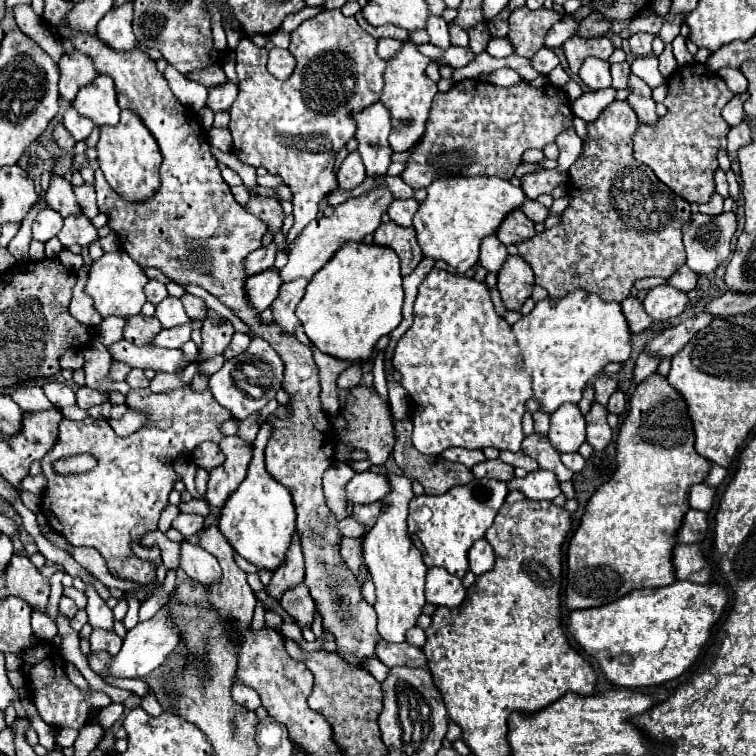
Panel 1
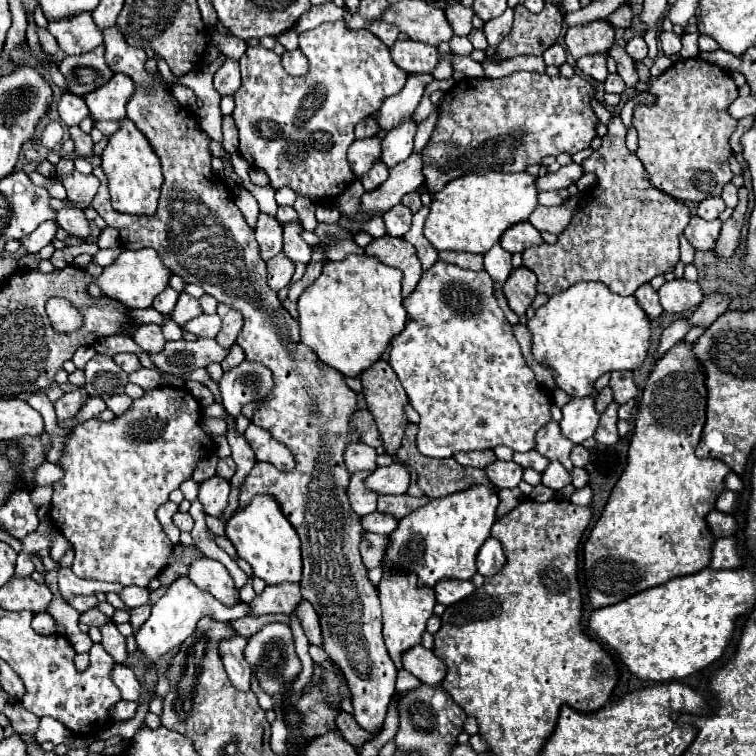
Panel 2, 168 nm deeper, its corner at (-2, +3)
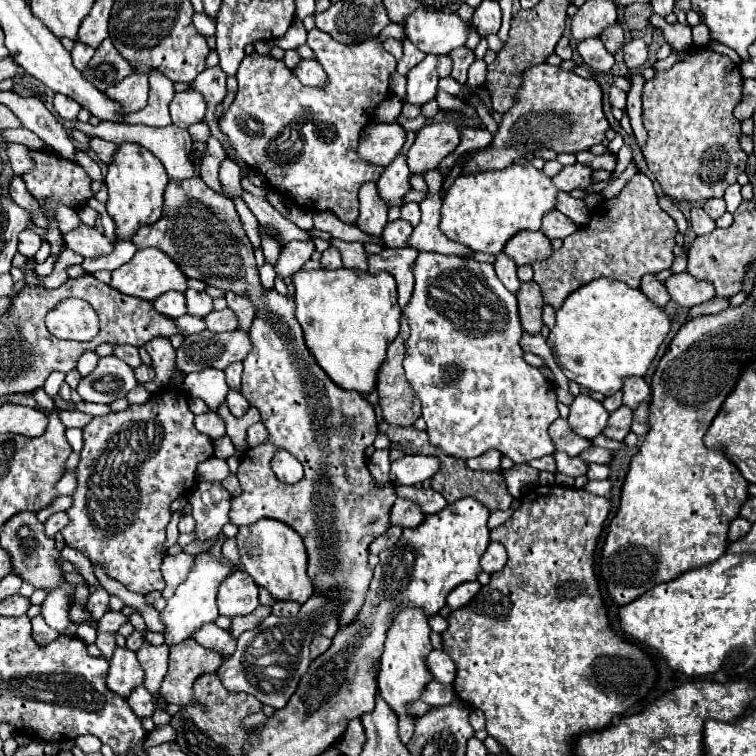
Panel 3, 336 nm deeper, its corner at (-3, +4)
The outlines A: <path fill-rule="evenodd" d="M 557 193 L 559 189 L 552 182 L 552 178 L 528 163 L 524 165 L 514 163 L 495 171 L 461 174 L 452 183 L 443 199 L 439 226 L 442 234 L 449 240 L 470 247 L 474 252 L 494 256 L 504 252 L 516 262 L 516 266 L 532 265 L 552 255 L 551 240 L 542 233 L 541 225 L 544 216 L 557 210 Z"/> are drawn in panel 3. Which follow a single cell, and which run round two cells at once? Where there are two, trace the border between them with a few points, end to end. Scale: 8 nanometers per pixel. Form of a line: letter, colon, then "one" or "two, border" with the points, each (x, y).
A: two, border (540, 230), (525, 229), (519, 231), (504, 245), (503, 251)

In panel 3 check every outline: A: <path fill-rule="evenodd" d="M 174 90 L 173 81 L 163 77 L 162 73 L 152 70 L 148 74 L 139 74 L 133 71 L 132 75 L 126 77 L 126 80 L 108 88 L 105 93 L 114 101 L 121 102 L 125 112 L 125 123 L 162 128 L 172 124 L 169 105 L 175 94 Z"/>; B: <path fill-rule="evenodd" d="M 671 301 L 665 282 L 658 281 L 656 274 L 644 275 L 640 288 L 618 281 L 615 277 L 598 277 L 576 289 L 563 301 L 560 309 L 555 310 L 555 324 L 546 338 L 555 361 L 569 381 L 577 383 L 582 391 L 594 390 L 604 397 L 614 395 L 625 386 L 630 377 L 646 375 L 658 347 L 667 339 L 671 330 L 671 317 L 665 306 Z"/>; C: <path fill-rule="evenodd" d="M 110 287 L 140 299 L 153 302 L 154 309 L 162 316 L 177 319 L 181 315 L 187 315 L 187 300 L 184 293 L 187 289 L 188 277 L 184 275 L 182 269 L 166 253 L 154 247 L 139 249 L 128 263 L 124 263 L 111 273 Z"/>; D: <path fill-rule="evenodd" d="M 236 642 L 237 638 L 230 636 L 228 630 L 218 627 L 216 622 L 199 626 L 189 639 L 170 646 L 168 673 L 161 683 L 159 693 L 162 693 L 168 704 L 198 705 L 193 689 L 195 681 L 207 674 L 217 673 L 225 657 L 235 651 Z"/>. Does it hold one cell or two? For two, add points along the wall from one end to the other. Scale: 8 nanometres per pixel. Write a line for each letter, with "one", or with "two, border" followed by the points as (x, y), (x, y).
A: two, border (147, 74), (149, 85), (147, 102), (142, 108), (125, 114)
B: two, border (639, 289), (655, 304), (664, 308)
C: two, border (183, 293), (181, 291), (164, 292), (153, 302)
D: two, border (190, 638), (204, 647), (216, 649), (224, 657)

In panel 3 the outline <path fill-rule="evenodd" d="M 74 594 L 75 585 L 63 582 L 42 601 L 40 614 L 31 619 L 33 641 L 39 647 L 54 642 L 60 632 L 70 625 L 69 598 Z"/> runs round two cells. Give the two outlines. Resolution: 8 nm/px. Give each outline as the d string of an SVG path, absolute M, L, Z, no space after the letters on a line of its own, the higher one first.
M63 582L42 601L40 615L51 629L60 633L70 625L71 622L68 618L69 598L74 594L75 585Z
M40 614L34 617L34 619L31 619L31 625L33 641L35 641L39 647L45 647L45 645L54 642L55 638L59 637L60 633L55 631L55 629L51 629Z

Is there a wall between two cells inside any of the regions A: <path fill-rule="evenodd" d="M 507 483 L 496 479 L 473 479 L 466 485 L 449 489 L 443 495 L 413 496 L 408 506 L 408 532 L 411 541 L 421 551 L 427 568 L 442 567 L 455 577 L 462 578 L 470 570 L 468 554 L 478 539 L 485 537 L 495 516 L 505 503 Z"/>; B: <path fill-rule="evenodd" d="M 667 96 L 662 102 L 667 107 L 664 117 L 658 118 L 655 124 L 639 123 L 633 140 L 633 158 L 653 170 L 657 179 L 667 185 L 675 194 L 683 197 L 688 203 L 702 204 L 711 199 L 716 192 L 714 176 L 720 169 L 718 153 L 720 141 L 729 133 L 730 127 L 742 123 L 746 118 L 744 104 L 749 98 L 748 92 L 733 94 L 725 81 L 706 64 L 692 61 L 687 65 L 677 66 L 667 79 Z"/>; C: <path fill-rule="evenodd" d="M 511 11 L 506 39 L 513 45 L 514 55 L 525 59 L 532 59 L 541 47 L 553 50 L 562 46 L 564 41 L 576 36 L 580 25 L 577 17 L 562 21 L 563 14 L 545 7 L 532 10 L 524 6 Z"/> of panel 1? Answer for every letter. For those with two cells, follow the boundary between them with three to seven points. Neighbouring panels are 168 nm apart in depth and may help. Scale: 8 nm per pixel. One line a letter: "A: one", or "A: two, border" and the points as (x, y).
A: one
B: two, border (734, 94), (721, 110), (722, 117), (730, 126)
C: two, border (560, 20), (546, 33), (543, 42), (544, 46)

